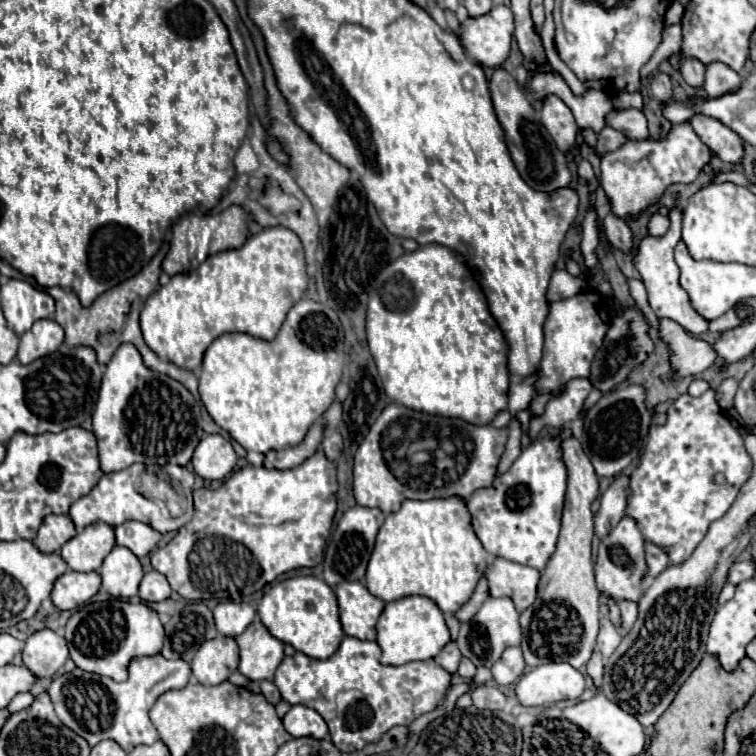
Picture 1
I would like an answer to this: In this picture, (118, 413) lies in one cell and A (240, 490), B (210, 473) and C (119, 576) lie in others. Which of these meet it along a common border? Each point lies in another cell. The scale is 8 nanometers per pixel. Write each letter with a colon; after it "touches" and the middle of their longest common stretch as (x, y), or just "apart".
A: apart
B: touches (194, 449)
C: apart

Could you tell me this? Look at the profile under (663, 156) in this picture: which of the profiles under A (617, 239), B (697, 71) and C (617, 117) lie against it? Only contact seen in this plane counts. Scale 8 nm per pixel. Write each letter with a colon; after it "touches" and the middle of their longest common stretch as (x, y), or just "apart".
A: touches (617, 215)
B: apart
C: touches (637, 139)

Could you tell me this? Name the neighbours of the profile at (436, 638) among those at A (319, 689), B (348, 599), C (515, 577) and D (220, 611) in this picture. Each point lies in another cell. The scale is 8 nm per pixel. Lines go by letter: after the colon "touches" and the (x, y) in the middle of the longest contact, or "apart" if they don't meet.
A: touches (399, 664)
B: touches (377, 621)
C: apart
D: apart

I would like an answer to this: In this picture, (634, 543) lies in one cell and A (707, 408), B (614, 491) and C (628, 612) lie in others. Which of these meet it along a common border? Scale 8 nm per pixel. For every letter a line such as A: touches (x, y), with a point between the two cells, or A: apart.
A: touches (637, 526)
B: touches (613, 528)
C: touches (628, 599)

